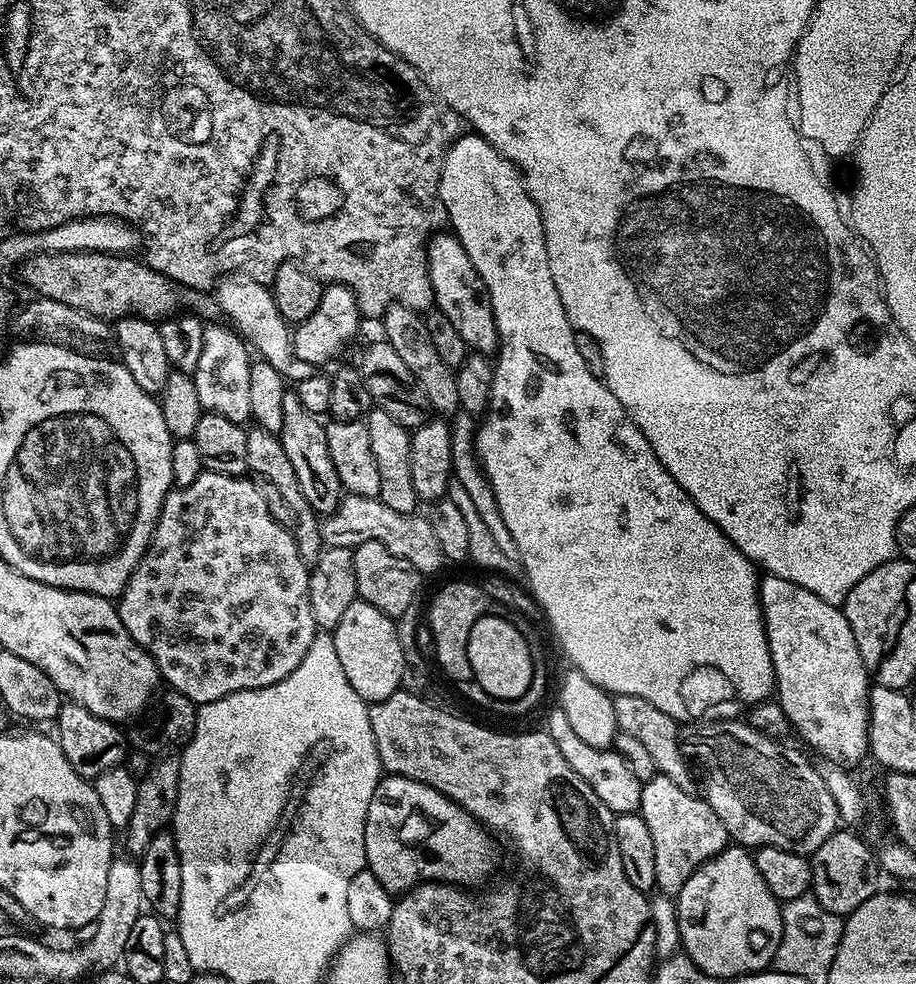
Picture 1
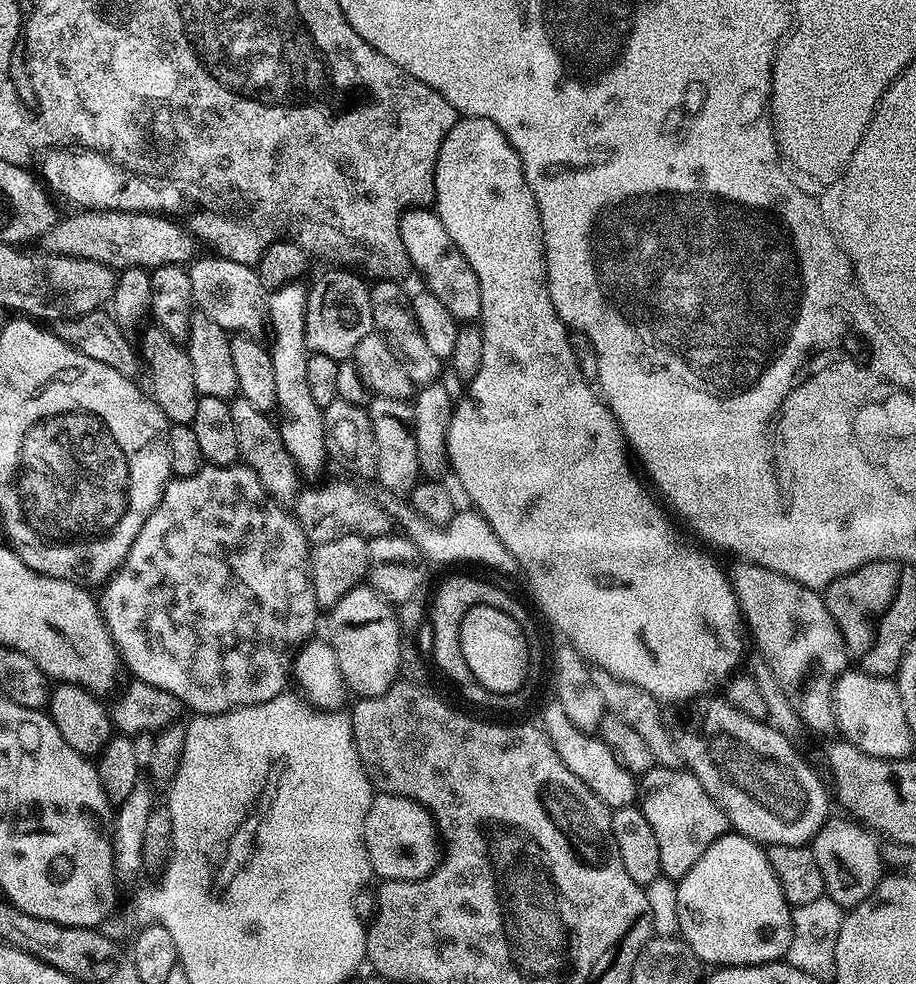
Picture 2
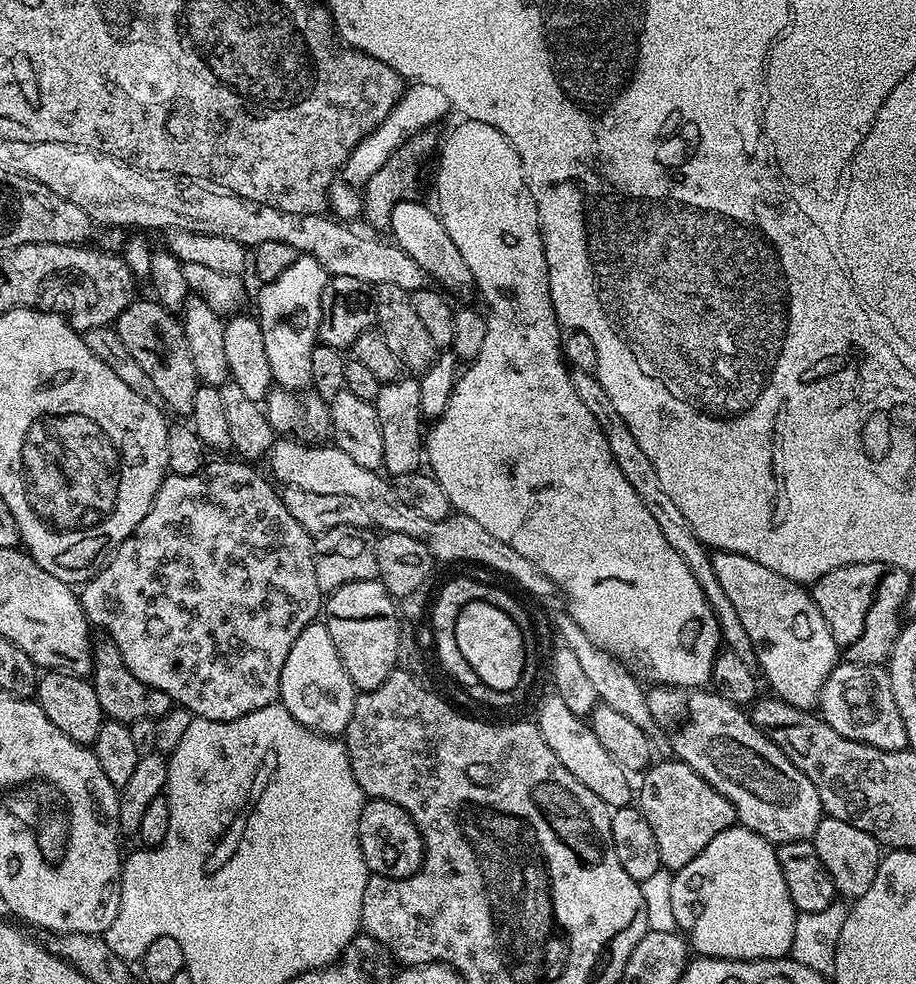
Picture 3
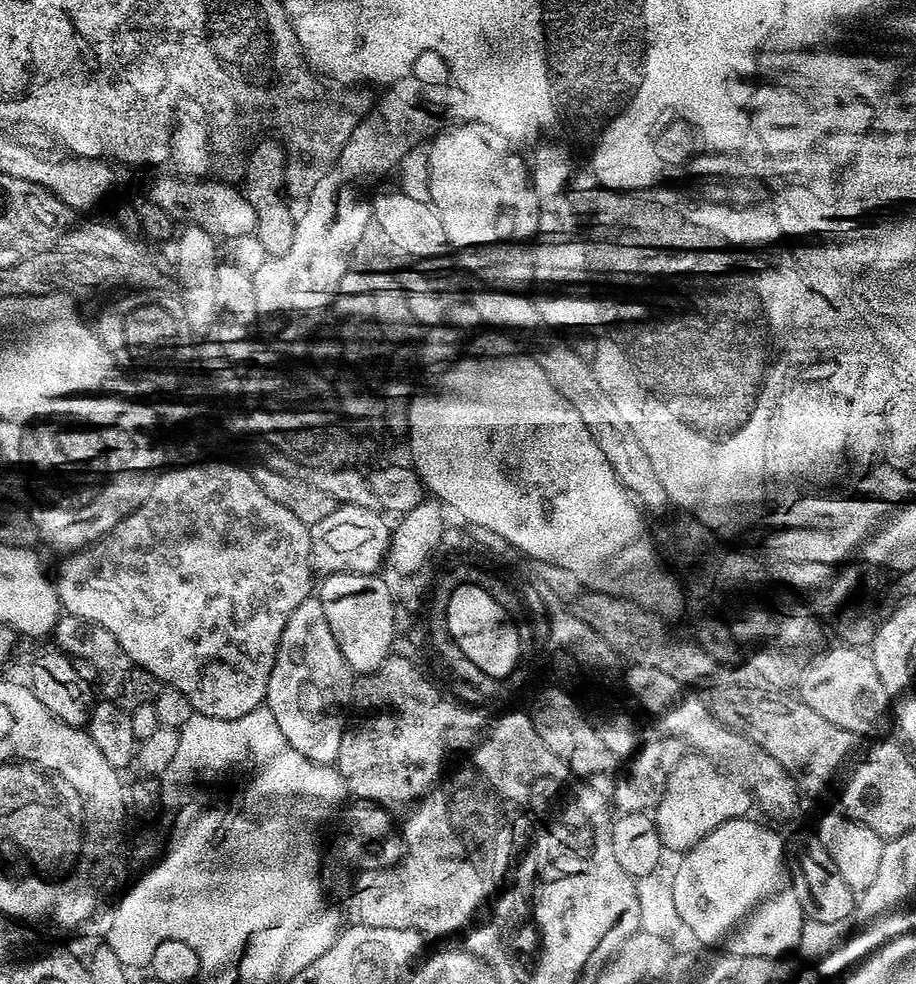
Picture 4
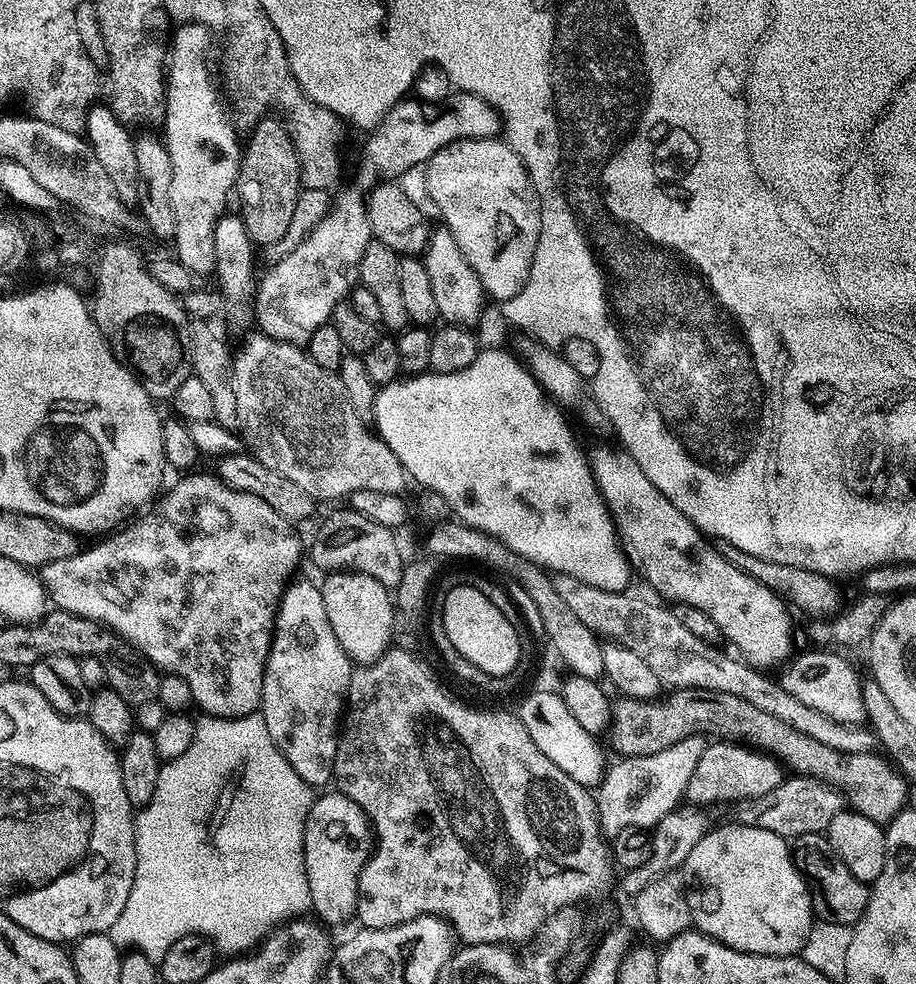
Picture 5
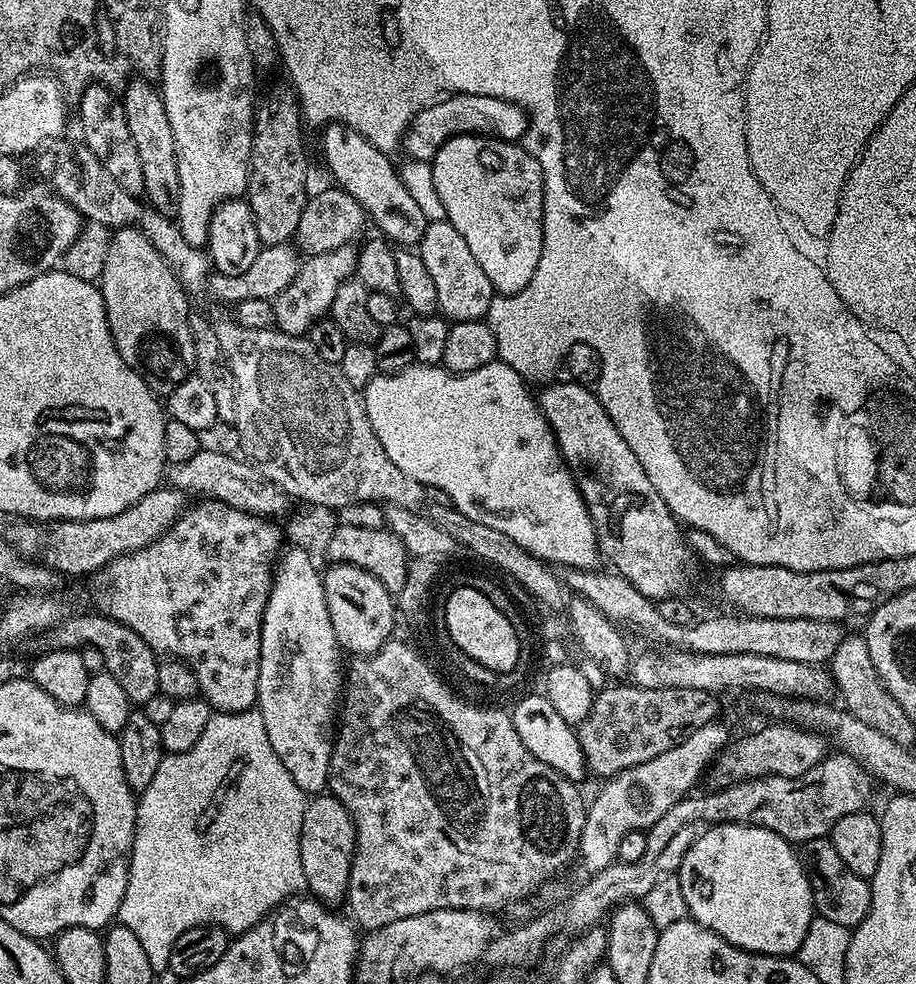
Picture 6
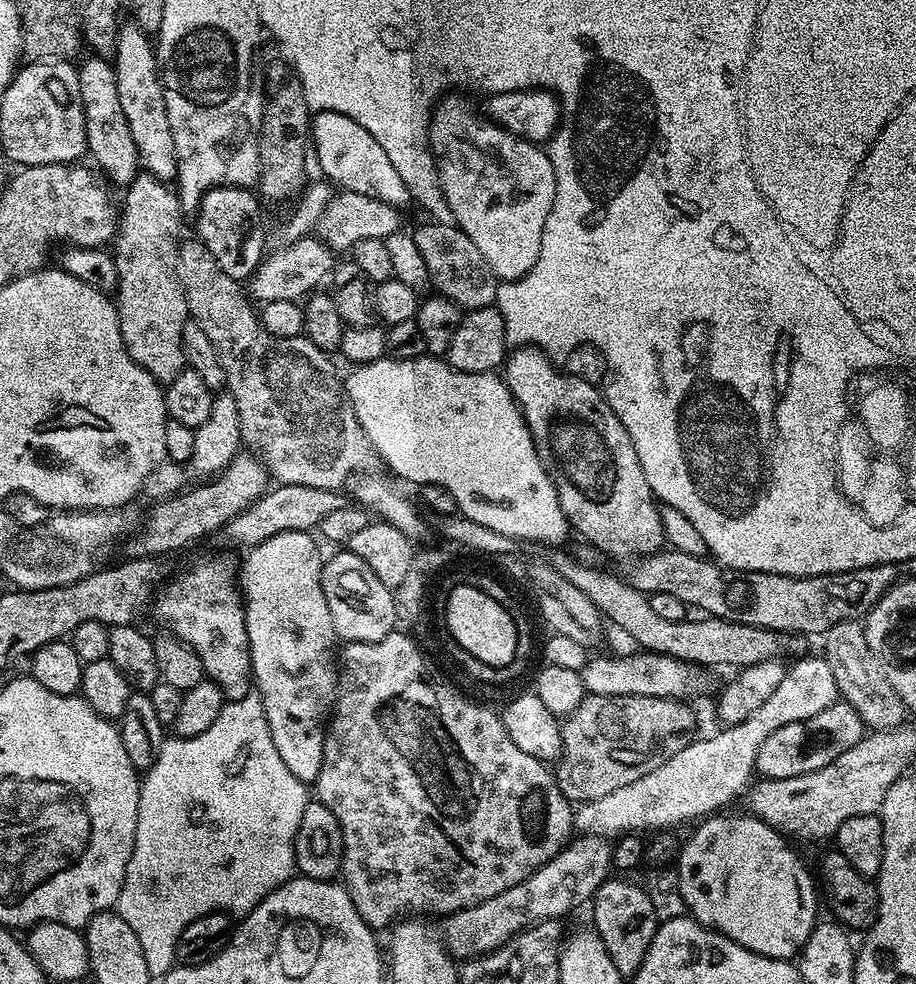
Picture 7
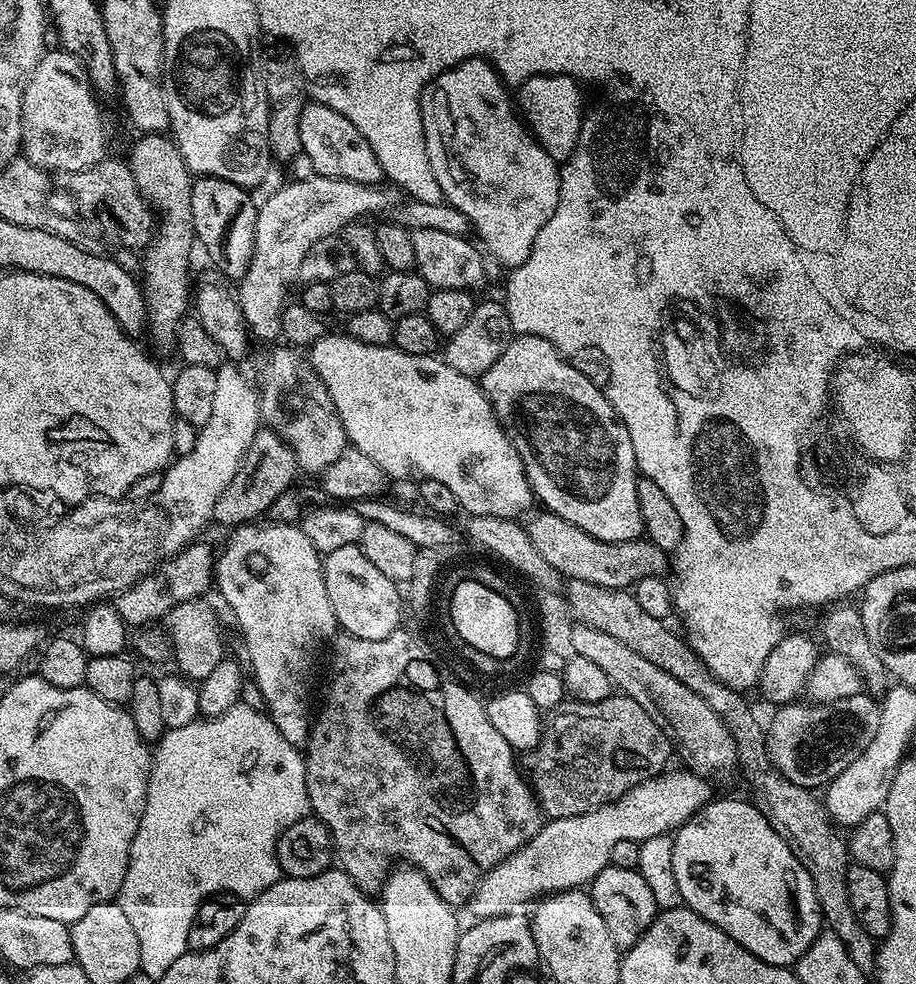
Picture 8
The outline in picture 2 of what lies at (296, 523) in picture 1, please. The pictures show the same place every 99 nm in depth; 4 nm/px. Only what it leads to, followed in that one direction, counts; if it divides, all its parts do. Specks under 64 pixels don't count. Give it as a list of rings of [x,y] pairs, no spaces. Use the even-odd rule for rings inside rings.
[[[243,398],[233,399],[231,406],[234,426],[238,430],[238,450],[243,467],[254,470],[254,474],[258,474],[258,482],[262,482],[264,489],[277,504],[295,505],[296,497],[302,491],[302,477],[296,471],[296,463],[290,458],[282,442],[279,423],[269,413],[257,410],[252,403],[246,402]]]

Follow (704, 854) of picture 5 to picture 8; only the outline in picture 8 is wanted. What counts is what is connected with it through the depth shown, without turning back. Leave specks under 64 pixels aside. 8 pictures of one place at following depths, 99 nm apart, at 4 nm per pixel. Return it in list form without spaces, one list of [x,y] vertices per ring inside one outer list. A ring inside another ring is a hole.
[[[713,799],[675,830],[670,840],[674,882],[678,882],[680,899],[687,907],[718,926],[750,954],[767,964],[792,966],[822,931],[816,887],[800,859],[772,829],[768,819],[753,803],[744,800]]]

